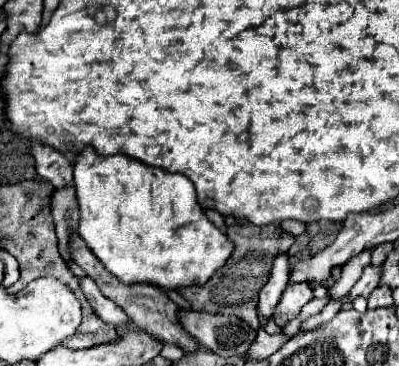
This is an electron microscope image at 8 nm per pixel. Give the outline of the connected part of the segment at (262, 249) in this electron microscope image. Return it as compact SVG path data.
M268 224L264 230L260 226L228 226L226 230L228 238L234 242L234 252L228 258L228 262L202 286L188 286L180 288L178 292L184 296L184 300L190 302L192 310L200 312L218 312L218 314L234 314L240 320L248 322L254 330L260 328L258 312L256 312L256 302L258 302L258 292L260 288L268 282L272 262L278 254L284 254L290 250L294 244L294 236L286 234L278 224Z

